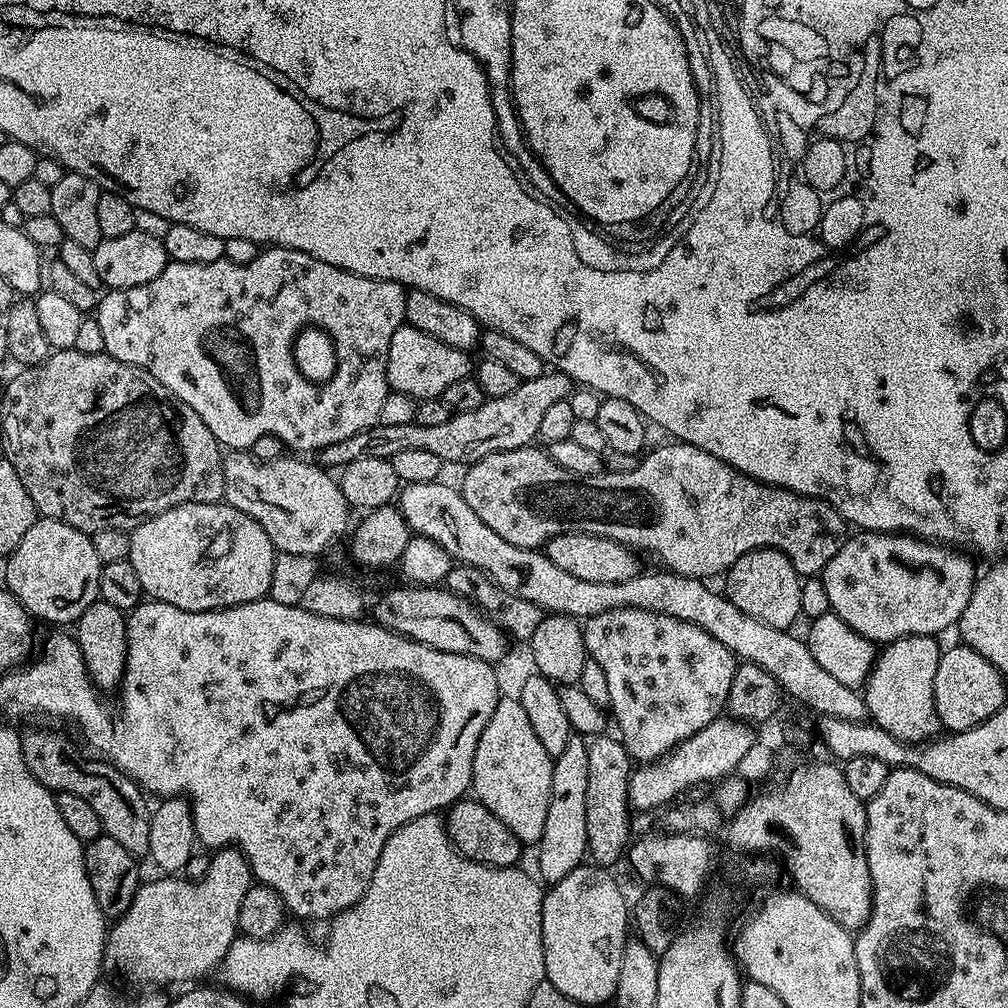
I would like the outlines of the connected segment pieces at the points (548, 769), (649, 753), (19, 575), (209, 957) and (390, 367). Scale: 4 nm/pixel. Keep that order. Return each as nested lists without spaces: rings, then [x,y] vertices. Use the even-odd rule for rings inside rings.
[[[501,698],[498,706],[494,706],[494,714],[490,714],[490,722],[486,722],[486,730],[482,730],[482,738],[478,738],[478,750],[474,750],[471,791],[474,793],[475,799],[479,800],[482,806],[486,806],[486,810],[490,810],[490,814],[494,814],[494,818],[498,818],[498,822],[505,824],[506,830],[510,830],[510,834],[514,834],[514,838],[520,840],[521,845],[539,845],[542,838],[542,830],[546,830],[546,810],[550,810],[550,778],[552,777],[553,759],[553,756],[546,754],[542,742],[538,742],[538,738],[534,735],[534,730],[530,726],[526,710],[522,710],[519,699],[512,698],[512,700],[508,700],[508,698]]]
[[[637,608],[589,616],[583,630],[588,655],[602,666],[610,686],[608,708],[615,731],[633,761],[667,756],[725,711],[738,660],[706,630]]]
[[[37,518],[34,526],[26,530],[22,542],[7,557],[8,565],[4,568],[4,580],[9,592],[16,597],[16,601],[28,611],[29,616],[37,621],[45,620],[52,626],[71,625],[100,595],[101,562],[98,553],[94,551],[91,535],[61,520]]]
[[[233,846],[231,848],[221,848],[211,853],[208,861],[208,869],[206,874],[199,882],[183,882],[179,884],[176,878],[160,878],[164,880],[152,880],[141,883],[140,889],[134,894],[134,902],[130,902],[130,906],[126,910],[126,914],[122,914],[115,921],[116,924],[107,929],[106,939],[104,942],[104,962],[110,969],[125,976],[132,984],[144,984],[140,986],[164,986],[160,984],[180,984],[183,980],[192,980],[188,982],[196,982],[199,976],[204,976],[207,972],[215,973],[219,969],[220,964],[226,958],[226,950],[230,950],[230,946],[238,939],[240,927],[238,926],[238,910],[242,907],[242,898],[246,898],[246,890],[250,890],[254,883],[252,875],[252,867],[248,864],[248,860],[244,857],[243,852],[239,848]]]
[[[405,322],[398,330],[394,330],[394,338],[390,338],[390,350],[386,358],[389,389],[406,394],[417,402],[443,397],[446,386],[458,382],[458,378],[466,378],[473,371],[473,361],[468,359],[469,353],[446,346],[446,342]]]

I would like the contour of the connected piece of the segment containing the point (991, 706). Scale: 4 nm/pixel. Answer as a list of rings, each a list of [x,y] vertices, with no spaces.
[[[957,646],[941,651],[938,674],[934,674],[934,702],[941,729],[949,733],[965,732],[990,718],[1006,702],[1006,678],[982,654],[973,648]]]

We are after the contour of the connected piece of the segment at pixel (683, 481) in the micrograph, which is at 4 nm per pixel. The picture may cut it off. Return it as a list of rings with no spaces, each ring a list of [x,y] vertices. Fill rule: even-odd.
[[[668,443],[672,444],[649,451],[641,459],[638,470],[630,470],[630,474],[605,471],[598,476],[575,476],[562,470],[543,447],[537,446],[481,456],[469,463],[472,465],[464,476],[462,491],[466,506],[470,506],[494,534],[514,546],[539,549],[563,532],[589,532],[636,550],[645,548],[660,559],[661,569],[703,581],[707,581],[708,576],[727,573],[742,554],[759,548],[773,548],[786,554],[801,578],[816,578],[848,541],[850,525],[827,499],[800,496],[786,488],[758,482],[693,444]]]

